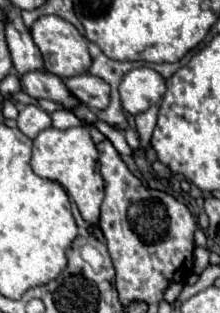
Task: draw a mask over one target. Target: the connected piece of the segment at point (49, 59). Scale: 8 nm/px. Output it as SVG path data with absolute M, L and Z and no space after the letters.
M41 16L31 26L31 38L37 44L37 48L41 50L47 72L51 72L59 78L71 78L77 74L85 74L89 70L91 56L87 50L87 40L67 20L63 20L59 16Z

